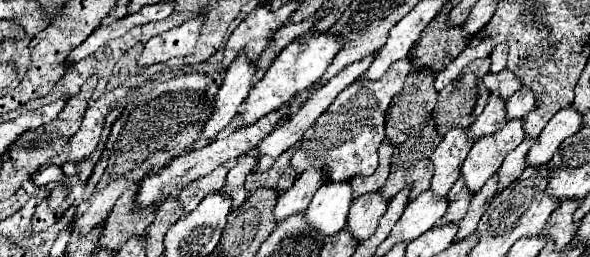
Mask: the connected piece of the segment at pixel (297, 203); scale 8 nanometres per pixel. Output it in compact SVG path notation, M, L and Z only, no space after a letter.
M307 168L295 180L295 184L285 194L279 196L279 200L275 204L275 210L273 210L275 222L283 222L291 214L303 212L309 206L315 190L319 190L319 186L323 186L323 182L325 182L323 172L319 168Z

